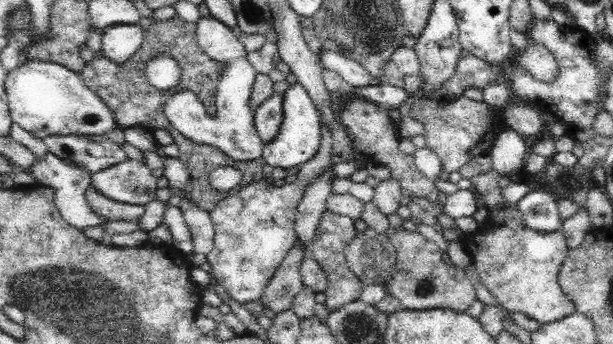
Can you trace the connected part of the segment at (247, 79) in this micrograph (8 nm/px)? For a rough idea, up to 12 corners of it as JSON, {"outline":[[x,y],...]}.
{"outline":[[197,22],[199,47],[222,65],[222,134],[184,134],[234,160],[260,158],[249,105],[258,72],[237,30]]}

